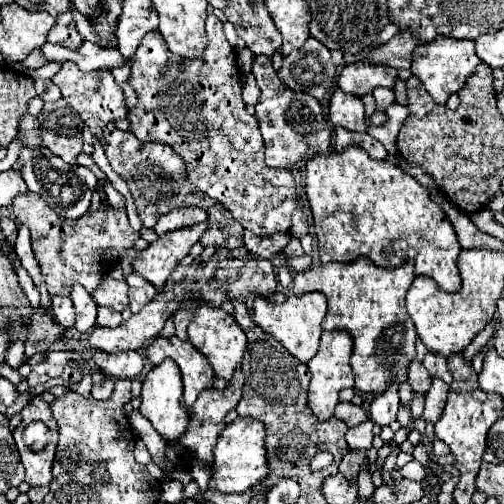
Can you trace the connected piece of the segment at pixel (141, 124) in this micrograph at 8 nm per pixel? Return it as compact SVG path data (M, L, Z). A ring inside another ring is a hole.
M208 15L206 21L208 47L200 59L184 59L168 53L160 33L148 33L136 55L132 57L132 75L128 79L138 103L130 109L130 131L142 141L160 141L172 145L174 151L188 165L188 179L202 193L222 203L232 217L254 235L274 235L278 231L288 233L290 215L296 209L296 189L290 171L276 171L264 163L264 141L254 115L248 115L240 95L240 71L236 65L236 51L224 37L224 27L216 15Z

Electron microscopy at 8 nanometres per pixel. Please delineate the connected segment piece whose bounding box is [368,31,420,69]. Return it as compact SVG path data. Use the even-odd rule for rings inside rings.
M402 31L394 35L388 43L380 45L378 49L372 49L368 53L368 59L376 63L380 61L384 65L392 65L396 69L410 69L410 55L418 43L420 41L412 35L412 31Z

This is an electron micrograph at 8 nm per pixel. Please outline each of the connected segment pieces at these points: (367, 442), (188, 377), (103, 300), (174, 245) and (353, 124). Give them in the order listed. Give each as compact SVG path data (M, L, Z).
M370 419L360 423L358 427L350 427L348 433L346 433L346 441L348 441L350 449L364 449L364 451L370 449L372 447L372 439L374 439L372 427L374 427L374 423Z
M176 337L154 339L146 353L152 363L162 363L164 357L170 357L180 367L184 379L184 403L190 411L196 397L214 385L214 373L208 359L188 341L180 341Z
M104 277L98 289L92 293L92 297L100 307L110 307L122 313L128 307L128 283L124 279L116 281L116 279Z
M200 223L188 229L176 229L174 233L164 233L146 251L140 251L134 257L132 269L160 291L168 281L170 273L188 255L190 247L200 241L206 229L208 223Z
M336 89L330 99L330 121L338 127L344 127L356 133L366 133L368 129L366 115L364 115L364 103L358 97L348 95L340 89Z

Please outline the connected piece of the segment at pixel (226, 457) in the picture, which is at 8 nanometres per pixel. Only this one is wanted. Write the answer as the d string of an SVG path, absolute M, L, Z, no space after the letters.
M236 419L234 423L226 425L218 437L214 447L214 461L212 461L212 479L210 491L218 493L246 493L256 483L260 483L268 473L266 449L264 449L266 427L254 419Z

